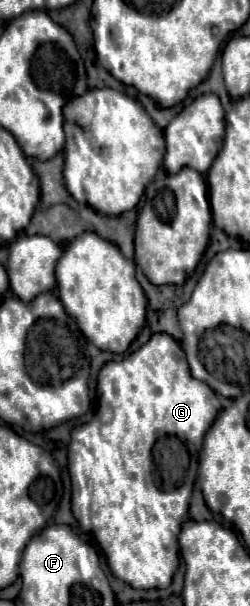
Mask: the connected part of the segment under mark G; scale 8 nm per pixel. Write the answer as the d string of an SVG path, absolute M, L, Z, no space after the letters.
M152 334L152 338L130 356L108 362L97 380L98 405L93 419L74 428L68 444L68 470L72 481L71 508L84 532L92 532L106 554L108 566L116 578L132 588L168 588L178 568L178 534L188 514L192 484L176 490L158 490L152 480L152 446L158 436L178 436L192 456L202 450L206 430L212 426L220 400L216 392L202 380L194 380L184 350L168 334Z

